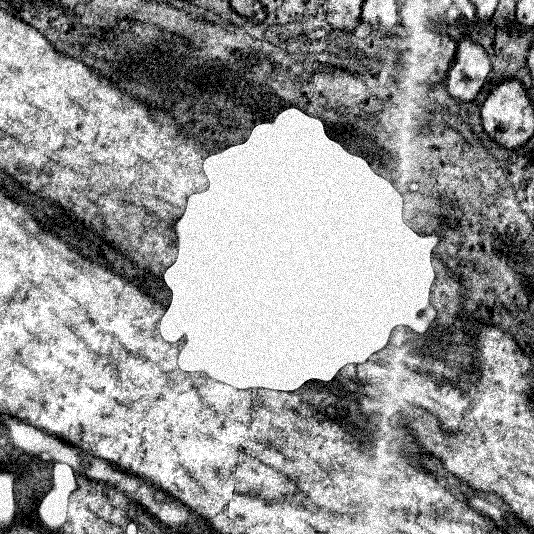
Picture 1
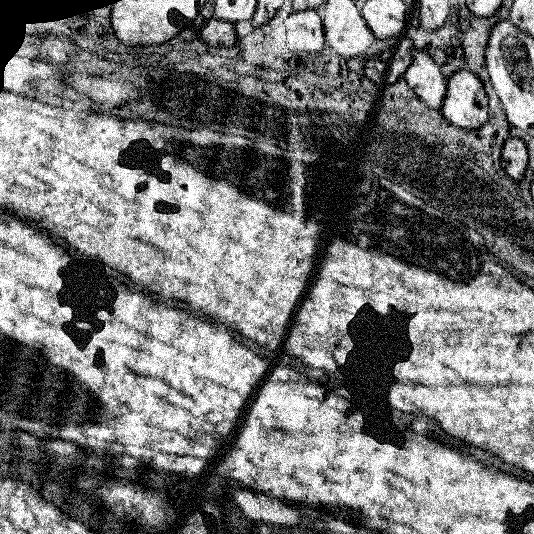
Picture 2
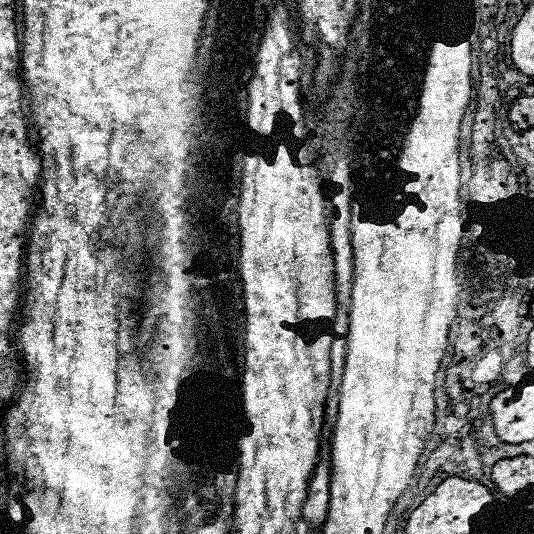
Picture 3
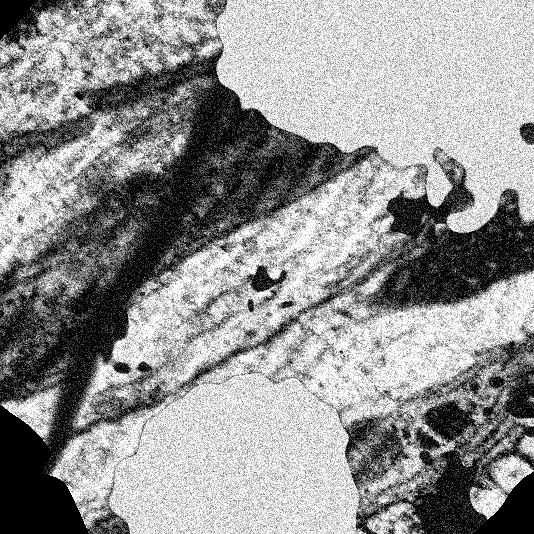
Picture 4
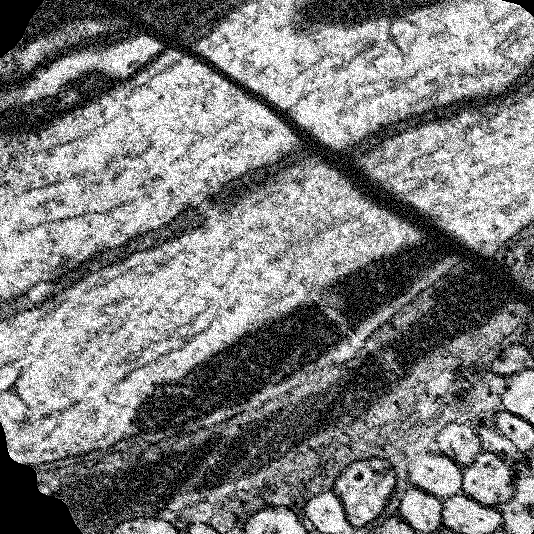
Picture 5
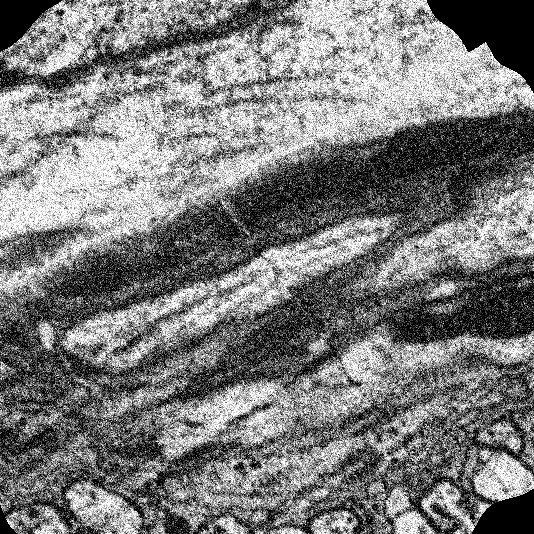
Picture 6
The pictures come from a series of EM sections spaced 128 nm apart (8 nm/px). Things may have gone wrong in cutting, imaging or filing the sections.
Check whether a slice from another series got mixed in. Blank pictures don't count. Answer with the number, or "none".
none

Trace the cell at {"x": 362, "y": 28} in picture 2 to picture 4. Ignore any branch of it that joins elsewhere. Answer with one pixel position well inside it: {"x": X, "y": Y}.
{"x": 489, "y": 509}

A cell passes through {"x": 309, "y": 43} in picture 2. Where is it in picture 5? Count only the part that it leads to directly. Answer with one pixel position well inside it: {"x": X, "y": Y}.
{"x": 459, "y": 445}

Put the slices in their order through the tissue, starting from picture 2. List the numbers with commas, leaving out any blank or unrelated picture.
2, 5, 1, 6, 3, 4

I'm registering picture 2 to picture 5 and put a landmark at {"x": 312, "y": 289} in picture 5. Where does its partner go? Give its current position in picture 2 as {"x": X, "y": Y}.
{"x": 295, "y": 228}

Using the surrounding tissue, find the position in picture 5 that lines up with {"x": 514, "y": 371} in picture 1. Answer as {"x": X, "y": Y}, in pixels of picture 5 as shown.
{"x": 56, "y": 430}

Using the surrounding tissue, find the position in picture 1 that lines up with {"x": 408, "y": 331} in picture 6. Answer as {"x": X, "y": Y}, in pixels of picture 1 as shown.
{"x": 230, "y": 131}

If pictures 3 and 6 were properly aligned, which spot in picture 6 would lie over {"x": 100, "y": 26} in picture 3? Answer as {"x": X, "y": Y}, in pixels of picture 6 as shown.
{"x": 425, "y": 22}

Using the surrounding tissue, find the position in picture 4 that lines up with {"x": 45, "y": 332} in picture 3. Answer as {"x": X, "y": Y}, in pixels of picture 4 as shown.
{"x": 117, "y": 123}

